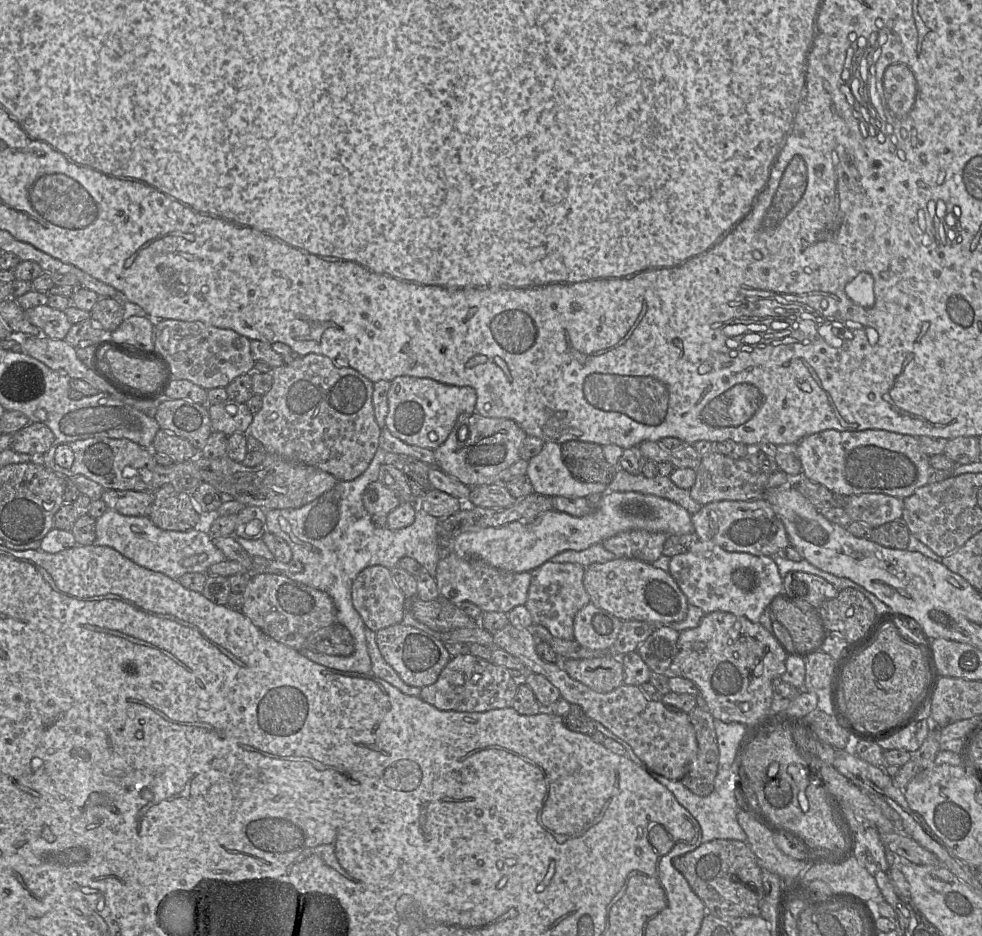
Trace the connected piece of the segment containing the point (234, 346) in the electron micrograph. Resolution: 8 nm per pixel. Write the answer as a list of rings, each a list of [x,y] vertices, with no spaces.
[[[154,320],[154,348],[165,357],[174,379],[189,380],[206,390],[226,388],[236,377],[253,372],[256,361],[251,354],[250,342],[250,339],[234,330],[214,327],[200,321]]]

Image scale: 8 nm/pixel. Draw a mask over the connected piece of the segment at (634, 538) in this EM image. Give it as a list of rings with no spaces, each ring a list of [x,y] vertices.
[[[630,530],[604,540],[602,545],[617,558],[653,563],[663,555],[663,545],[668,536],[661,532]]]

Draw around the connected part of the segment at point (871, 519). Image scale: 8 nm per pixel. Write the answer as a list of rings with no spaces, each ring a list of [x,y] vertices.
[[[879,493],[844,496],[844,510],[852,521],[872,528],[899,519],[903,513],[903,499]]]

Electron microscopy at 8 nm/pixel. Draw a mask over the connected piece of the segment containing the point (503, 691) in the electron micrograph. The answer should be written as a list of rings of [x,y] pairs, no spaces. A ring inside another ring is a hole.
[[[468,653],[452,657],[438,679],[433,684],[422,687],[418,697],[439,710],[484,712],[512,707],[519,684],[518,673]]]

